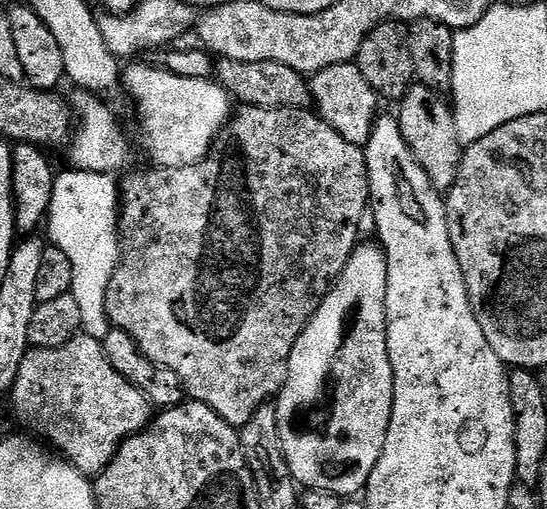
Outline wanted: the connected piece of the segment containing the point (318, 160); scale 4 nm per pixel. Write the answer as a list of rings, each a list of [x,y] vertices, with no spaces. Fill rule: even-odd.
[[[244,107],[239,111],[241,113],[238,114],[239,112],[237,112],[229,120],[228,124],[220,132],[220,136],[212,144],[212,152],[202,158],[196,165],[188,165],[185,169],[161,169],[156,167],[153,168],[153,173],[132,173],[125,181],[121,180],[119,182],[118,228],[120,231],[121,254],[120,263],[116,266],[114,275],[110,279],[110,287],[106,291],[106,315],[115,328],[121,329],[126,335],[130,335],[130,339],[134,339],[134,343],[138,343],[138,347],[142,351],[142,355],[146,355],[146,359],[150,359],[156,365],[165,365],[167,369],[177,373],[184,380],[184,388],[191,400],[209,405],[219,417],[226,419],[231,425],[247,427],[250,419],[261,412],[265,408],[264,404],[268,400],[269,404],[286,383],[290,355],[294,351],[297,339],[308,328],[308,323],[324,301],[324,296],[327,295],[333,285],[335,285],[336,280],[342,275],[350,255],[356,250],[357,244],[361,240],[360,224],[363,223],[364,217],[366,221],[366,214],[370,209],[370,194],[368,192],[368,158],[365,150],[354,143],[346,143],[346,139],[342,139],[342,135],[338,135],[338,131],[334,131],[334,127],[327,125],[315,112],[302,109],[253,109],[251,107]]]

